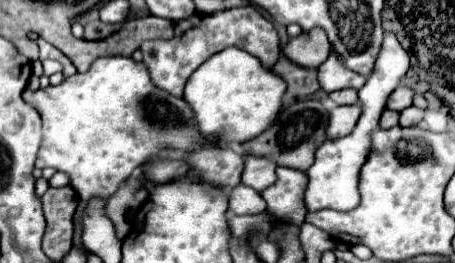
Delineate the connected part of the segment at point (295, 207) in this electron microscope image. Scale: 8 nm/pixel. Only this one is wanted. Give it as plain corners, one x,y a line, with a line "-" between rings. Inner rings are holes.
276,168
278,180
262,192
266,200
266,212
276,220
286,220
302,226
306,218
304,210
304,190
308,176
304,172
294,172
290,168

